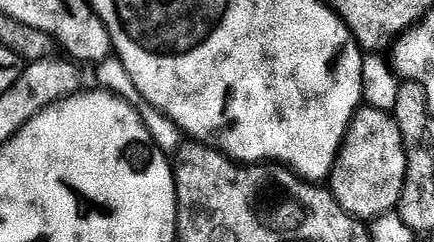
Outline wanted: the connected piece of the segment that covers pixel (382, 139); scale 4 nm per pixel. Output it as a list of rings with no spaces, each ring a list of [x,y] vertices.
[[[370,107],[358,109],[348,131],[341,152],[333,164],[331,192],[333,198],[358,219],[382,217],[384,213],[394,212],[401,198],[407,159],[405,141],[397,122],[388,112]]]

